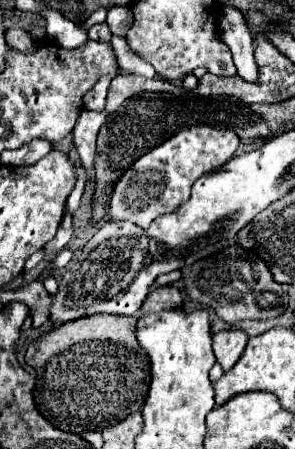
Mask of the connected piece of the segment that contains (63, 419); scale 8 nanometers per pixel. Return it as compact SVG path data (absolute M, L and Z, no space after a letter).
M159 287L143 301L139 311L131 317L127 315L87 315L69 323L61 323L59 327L43 333L35 343L27 347L25 361L37 371L37 375L45 377L45 403L37 403L39 411L47 421L63 431L81 433L85 429L101 431L107 425L113 425L115 421L121 421L121 417L127 417L129 413L141 411L147 389L149 389L149 359L141 355L141 349L133 337L133 325L139 317L149 313L159 313L165 309L175 309L183 303L185 295L175 287Z

